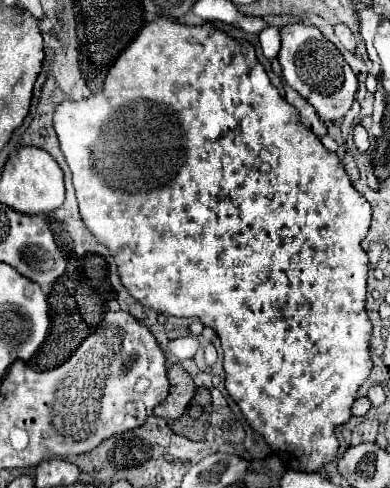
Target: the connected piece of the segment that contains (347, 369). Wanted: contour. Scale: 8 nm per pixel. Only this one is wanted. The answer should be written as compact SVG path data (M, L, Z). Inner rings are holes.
M158 18L146 24L138 38L118 56L106 74L100 94L92 94L78 102L66 100L58 104L54 112L54 130L74 174L80 216L96 240L116 258L120 280L128 292L142 306L162 314L198 318L204 326L212 328L224 348L226 390L242 408L246 422L266 440L286 468L302 472L322 470L324 464L334 460L338 452L338 438L334 430L352 416L350 408L356 400L356 392L372 370L368 346L372 324L364 308L368 256L362 248L362 240L370 228L372 208L366 198L352 188L340 158L322 146L320 138L300 122L298 110L290 106L272 86L264 66L256 60L254 46L246 40L234 40L210 24L186 26ZM130 162L140 162L140 172L134 170L138 176L124 176L126 170L130 170Z

